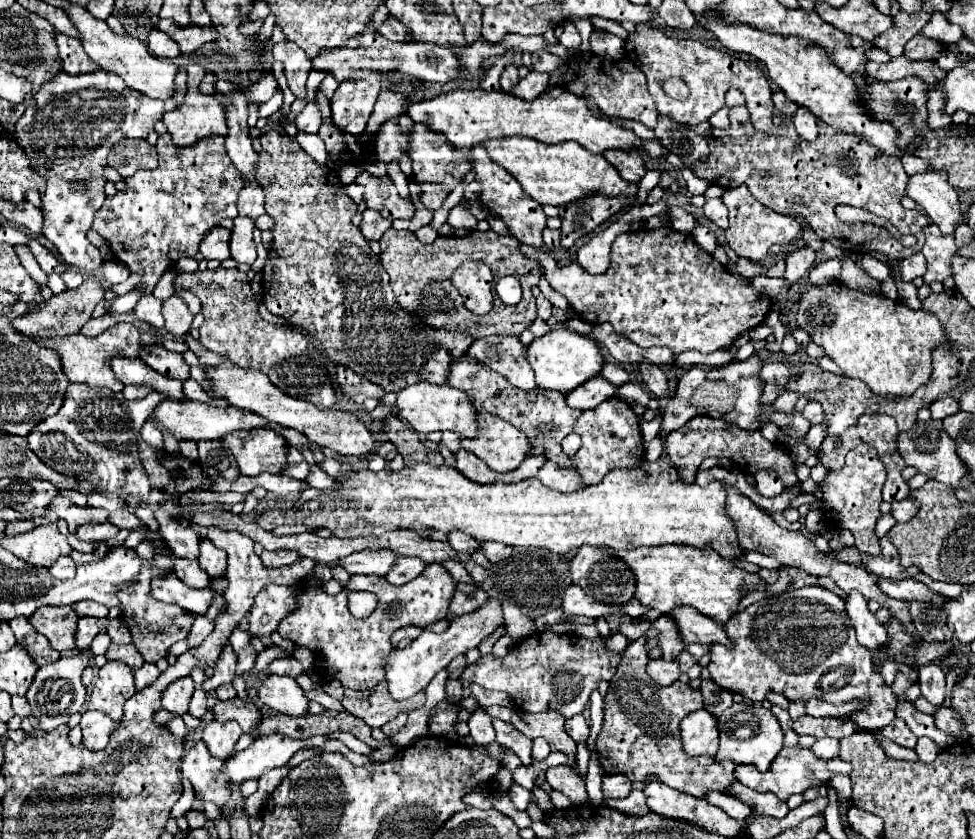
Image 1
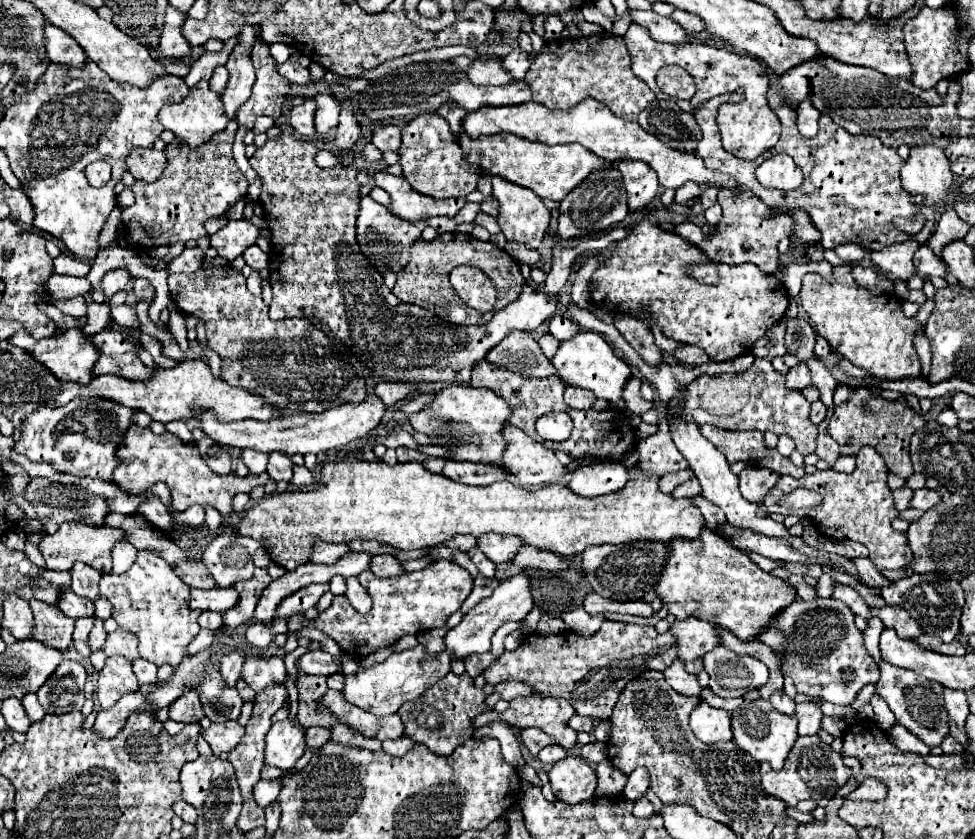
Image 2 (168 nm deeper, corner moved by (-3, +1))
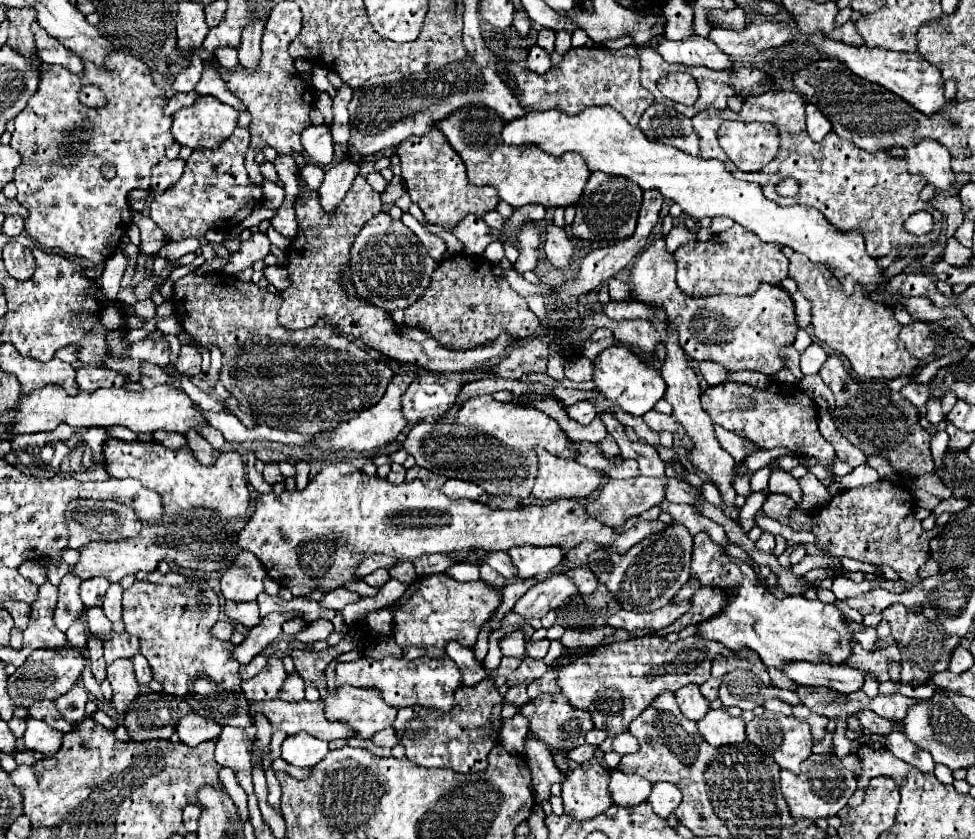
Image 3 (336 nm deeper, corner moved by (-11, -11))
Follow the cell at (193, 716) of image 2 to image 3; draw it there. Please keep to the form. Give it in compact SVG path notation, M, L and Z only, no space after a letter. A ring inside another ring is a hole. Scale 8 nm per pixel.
M188 713L184 715L178 725L176 725L176 733L180 735L180 741L188 747L196 747L204 741L214 741L220 737L222 727L216 721L204 719L196 713Z

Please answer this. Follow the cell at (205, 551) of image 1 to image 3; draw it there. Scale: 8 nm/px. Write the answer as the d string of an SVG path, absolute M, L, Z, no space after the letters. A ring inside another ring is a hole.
M246 551L228 571L224 571L220 579L222 595L224 599L236 601L236 603L254 601L264 591L264 585L262 585L264 577L266 577L266 571L258 561L258 557Z

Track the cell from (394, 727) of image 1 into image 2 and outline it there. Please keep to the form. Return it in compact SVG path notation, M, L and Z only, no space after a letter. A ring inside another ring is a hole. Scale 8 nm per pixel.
M394 713L394 715L384 717L382 727L380 727L380 731L378 731L376 737L378 737L380 741L386 741L386 739L398 739L398 737L402 737L402 735L404 735L404 725L402 725L400 717Z

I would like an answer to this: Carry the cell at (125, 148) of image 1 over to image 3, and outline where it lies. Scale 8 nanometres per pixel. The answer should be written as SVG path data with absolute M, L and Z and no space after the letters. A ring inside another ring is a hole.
M160 159L158 165L152 169L152 191L156 195L164 193L172 183L176 183L184 173L184 161L182 159Z

